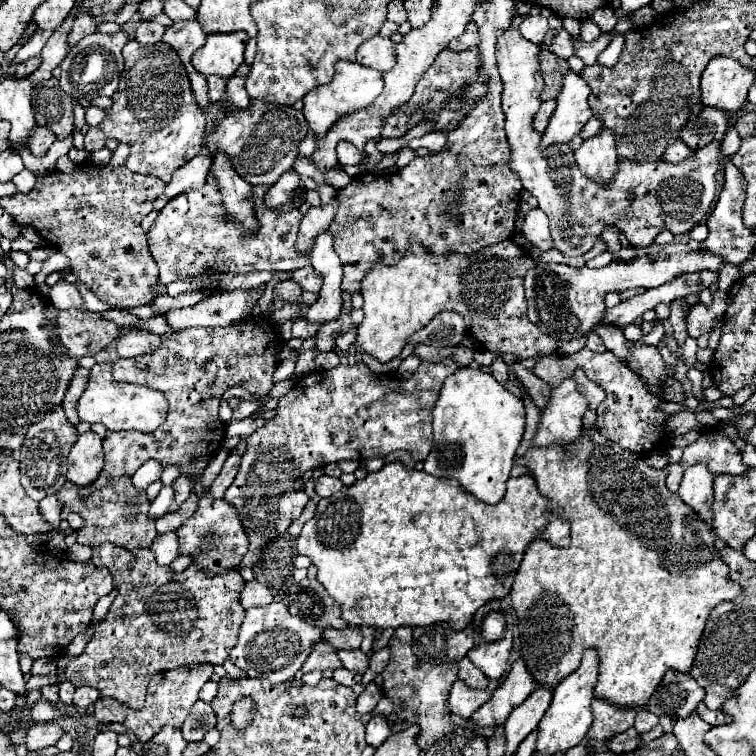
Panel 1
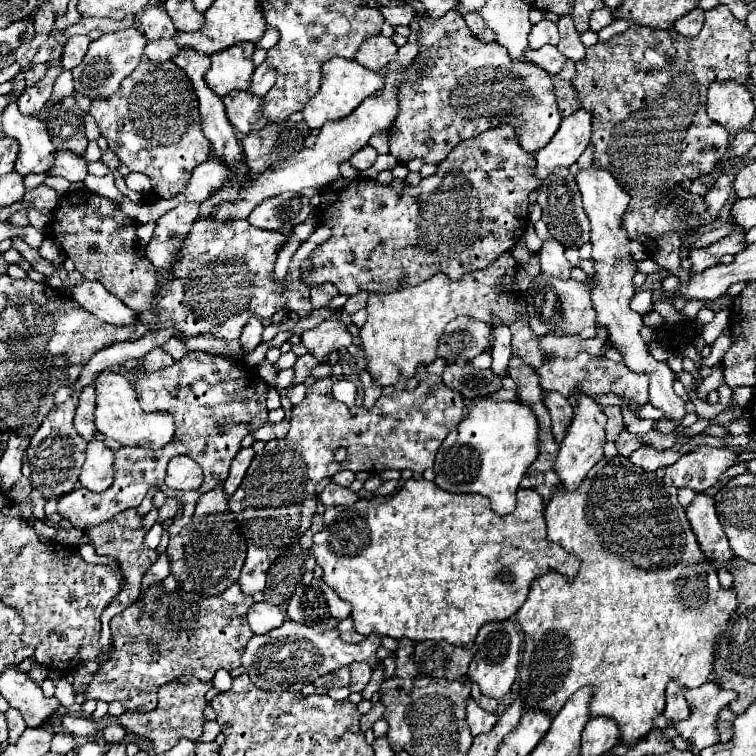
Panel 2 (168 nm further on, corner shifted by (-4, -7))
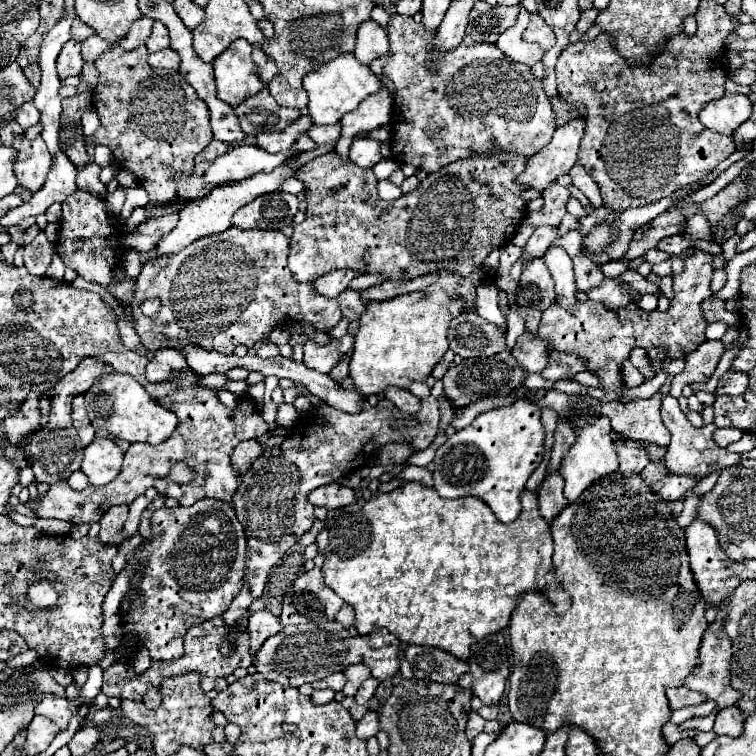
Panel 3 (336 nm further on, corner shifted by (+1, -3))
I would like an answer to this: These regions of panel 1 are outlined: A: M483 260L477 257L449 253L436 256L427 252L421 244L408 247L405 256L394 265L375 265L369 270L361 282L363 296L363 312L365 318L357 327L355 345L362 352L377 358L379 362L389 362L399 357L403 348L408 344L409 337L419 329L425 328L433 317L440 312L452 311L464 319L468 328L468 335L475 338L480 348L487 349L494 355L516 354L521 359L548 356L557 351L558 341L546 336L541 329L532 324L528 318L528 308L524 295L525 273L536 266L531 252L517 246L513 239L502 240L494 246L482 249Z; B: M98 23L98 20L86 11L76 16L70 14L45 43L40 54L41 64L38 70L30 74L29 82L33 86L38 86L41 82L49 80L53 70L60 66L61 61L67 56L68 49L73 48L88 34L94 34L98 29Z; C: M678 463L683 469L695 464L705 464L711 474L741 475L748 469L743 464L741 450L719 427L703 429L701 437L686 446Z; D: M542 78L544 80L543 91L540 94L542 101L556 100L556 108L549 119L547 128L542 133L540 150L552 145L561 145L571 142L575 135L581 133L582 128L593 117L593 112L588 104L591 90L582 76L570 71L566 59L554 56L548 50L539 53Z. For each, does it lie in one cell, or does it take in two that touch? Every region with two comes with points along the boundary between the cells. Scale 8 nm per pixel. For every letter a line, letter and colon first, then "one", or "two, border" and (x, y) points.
A: one
B: two, border (75, 16), (67, 34), (66, 43), (68, 48)
C: one
D: two, border (569, 70), (561, 78), (561, 87), (556, 99)

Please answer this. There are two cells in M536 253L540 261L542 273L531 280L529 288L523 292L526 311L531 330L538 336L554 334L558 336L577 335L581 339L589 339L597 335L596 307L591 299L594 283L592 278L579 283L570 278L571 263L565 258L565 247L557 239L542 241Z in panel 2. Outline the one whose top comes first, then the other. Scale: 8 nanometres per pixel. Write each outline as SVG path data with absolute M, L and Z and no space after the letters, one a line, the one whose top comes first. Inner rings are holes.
M555 238L542 242L541 248L536 253L540 261L541 272L566 280L570 278L572 265L565 258L566 248L564 245L561 245Z
M538 273L531 280L529 288L523 292L531 330L538 336L554 334L558 336L577 335L581 339L595 337L597 335L597 312L591 299L593 288L592 278L579 283L572 278L566 280Z

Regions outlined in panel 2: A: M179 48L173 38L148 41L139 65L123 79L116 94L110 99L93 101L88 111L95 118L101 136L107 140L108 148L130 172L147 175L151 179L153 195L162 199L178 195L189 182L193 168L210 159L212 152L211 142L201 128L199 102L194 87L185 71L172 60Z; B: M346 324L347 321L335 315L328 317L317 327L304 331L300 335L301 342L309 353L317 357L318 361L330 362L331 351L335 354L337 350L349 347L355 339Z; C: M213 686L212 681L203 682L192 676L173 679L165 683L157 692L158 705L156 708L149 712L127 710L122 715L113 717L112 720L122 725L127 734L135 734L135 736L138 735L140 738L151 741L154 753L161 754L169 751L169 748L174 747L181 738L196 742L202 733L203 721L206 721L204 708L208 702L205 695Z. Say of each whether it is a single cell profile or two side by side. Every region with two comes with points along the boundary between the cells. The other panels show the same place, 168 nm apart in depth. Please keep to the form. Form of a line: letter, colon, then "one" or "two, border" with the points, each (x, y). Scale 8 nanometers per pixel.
A: two, border (144, 54), (156, 61), (171, 60)
B: one
C: one

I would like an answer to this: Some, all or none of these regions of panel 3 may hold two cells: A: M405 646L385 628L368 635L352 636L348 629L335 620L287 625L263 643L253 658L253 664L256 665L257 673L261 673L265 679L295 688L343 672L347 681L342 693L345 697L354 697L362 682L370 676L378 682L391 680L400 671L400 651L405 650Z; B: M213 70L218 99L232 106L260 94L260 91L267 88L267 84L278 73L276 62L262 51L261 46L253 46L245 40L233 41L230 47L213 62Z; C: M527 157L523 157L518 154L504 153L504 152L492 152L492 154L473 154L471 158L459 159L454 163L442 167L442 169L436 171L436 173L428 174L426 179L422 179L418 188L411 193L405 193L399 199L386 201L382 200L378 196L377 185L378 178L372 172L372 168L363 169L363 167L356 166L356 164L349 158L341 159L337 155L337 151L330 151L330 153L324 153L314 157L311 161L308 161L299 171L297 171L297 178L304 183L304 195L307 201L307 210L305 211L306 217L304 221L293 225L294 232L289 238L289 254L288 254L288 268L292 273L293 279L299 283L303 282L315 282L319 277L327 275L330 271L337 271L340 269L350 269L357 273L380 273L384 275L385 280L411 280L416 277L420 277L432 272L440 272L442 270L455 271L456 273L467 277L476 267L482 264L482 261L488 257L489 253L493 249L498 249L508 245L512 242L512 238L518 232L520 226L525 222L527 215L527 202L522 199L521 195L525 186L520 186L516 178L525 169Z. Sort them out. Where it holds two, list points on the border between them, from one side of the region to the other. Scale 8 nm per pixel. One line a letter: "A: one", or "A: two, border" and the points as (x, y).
A: two, border (342, 671), (353, 664), (362, 663), (368, 668), (371, 675)
B: two, border (253, 46), (250, 54), (251, 61), (257, 67), (259, 77), (267, 83)
C: one

